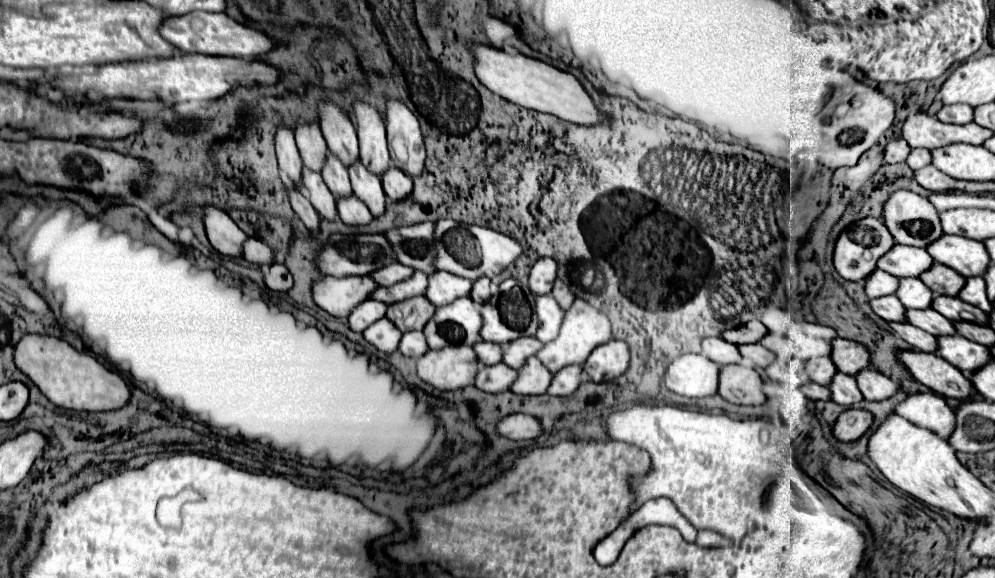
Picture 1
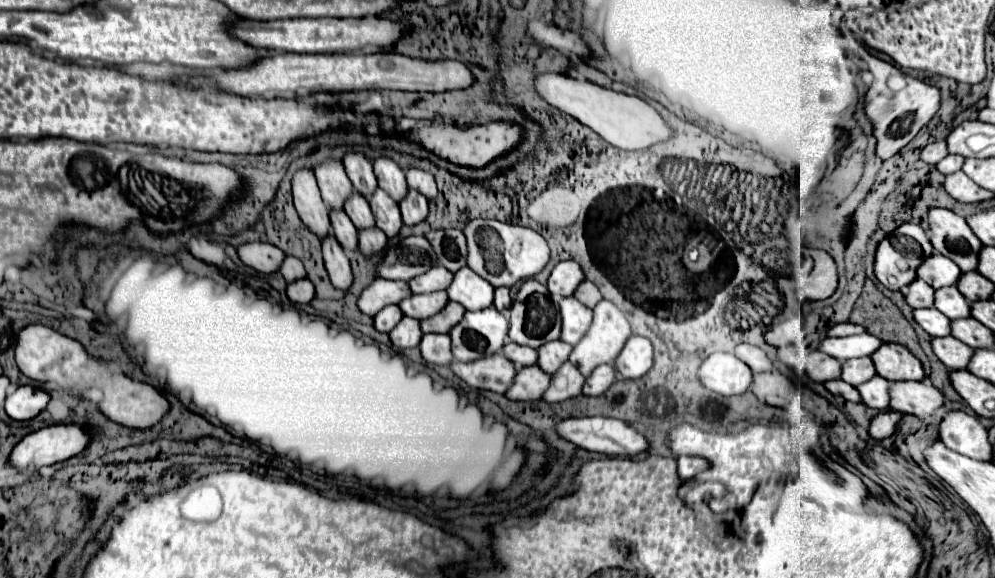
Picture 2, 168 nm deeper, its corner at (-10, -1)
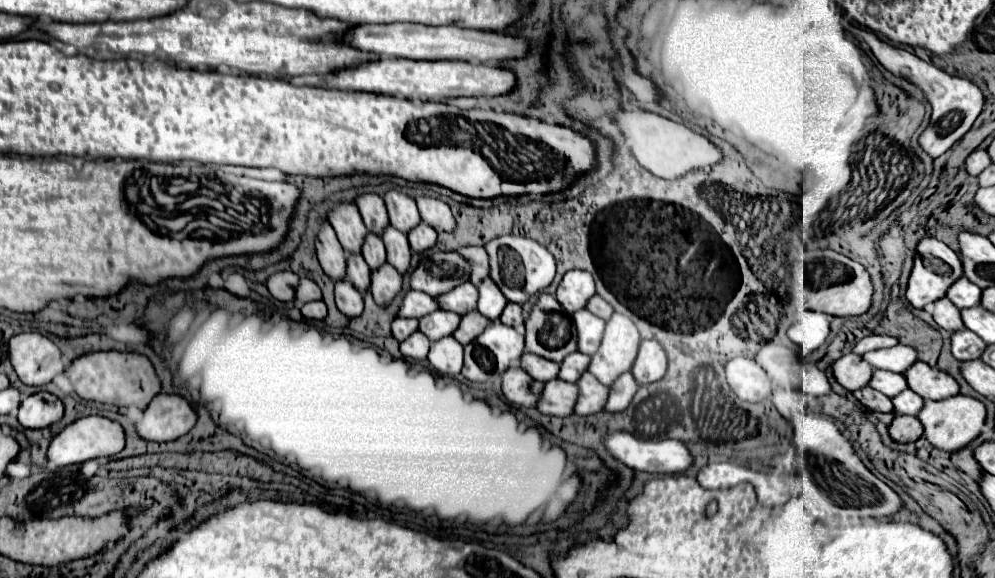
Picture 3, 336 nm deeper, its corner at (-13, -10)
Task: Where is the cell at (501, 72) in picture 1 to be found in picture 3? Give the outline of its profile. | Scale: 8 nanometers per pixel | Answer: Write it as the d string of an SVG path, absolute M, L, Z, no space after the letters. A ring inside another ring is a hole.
M625 110L625 112L619 112L615 116L615 120L619 122L619 126L631 146L631 152L639 160L639 164L645 166L649 172L653 172L659 178L677 180L691 170L703 170L703 168L715 166L723 160L721 148L717 148L707 136L697 134L695 130L687 128L685 124L677 124L659 114Z

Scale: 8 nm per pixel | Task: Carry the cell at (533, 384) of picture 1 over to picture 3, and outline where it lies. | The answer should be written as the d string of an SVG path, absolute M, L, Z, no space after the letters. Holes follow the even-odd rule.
M585 372L581 376L581 382L577 382L577 386L579 386L579 398L577 398L575 414L589 416L589 414L597 414L605 408L607 396L609 396L609 386L601 384L589 372Z

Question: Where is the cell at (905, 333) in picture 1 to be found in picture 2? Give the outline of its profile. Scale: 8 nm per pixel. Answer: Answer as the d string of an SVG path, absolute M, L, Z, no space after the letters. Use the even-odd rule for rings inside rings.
M948 335L948 337L932 337L930 345L932 345L934 355L948 369L966 369L968 361L972 357L972 349L968 345L962 345L962 341L958 341L952 335Z

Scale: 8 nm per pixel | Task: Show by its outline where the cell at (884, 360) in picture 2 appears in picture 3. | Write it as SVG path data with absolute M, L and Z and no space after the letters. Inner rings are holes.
M925 362L911 366L905 376L909 378L909 388L913 388L913 392L921 394L927 400L943 400L959 394L959 384L951 374L939 368L931 368Z

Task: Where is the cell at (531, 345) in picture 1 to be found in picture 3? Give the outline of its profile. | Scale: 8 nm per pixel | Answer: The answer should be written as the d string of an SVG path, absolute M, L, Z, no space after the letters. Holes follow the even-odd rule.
M581 352L569 354L569 358L565 358L561 362L559 378L565 382L577 382L581 378L581 374L589 368L589 362L591 362L591 358L587 354L581 354Z

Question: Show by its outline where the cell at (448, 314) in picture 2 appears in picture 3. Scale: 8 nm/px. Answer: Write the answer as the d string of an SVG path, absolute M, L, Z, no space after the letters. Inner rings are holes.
M473 310L473 312L469 312L461 318L461 326L453 332L453 336L465 346L465 344L473 342L485 330L485 326L489 326L489 324L491 324L489 318L485 318L477 310Z

